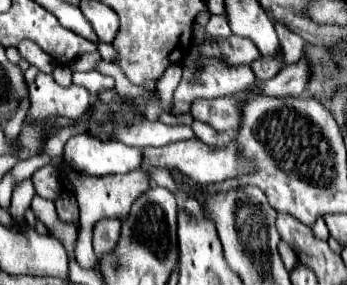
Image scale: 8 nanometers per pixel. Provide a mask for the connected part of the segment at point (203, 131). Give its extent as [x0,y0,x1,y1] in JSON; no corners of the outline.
[192,120,230,146]

